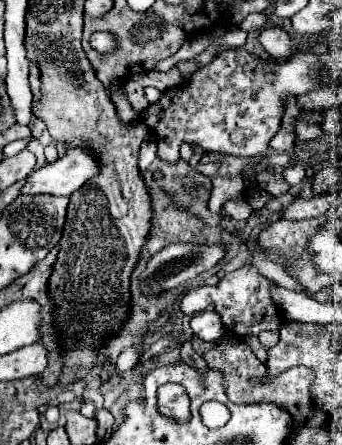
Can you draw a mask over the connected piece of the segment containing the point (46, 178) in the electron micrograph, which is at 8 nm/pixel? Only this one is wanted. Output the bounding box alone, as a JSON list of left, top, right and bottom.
[20,149,96,195]

